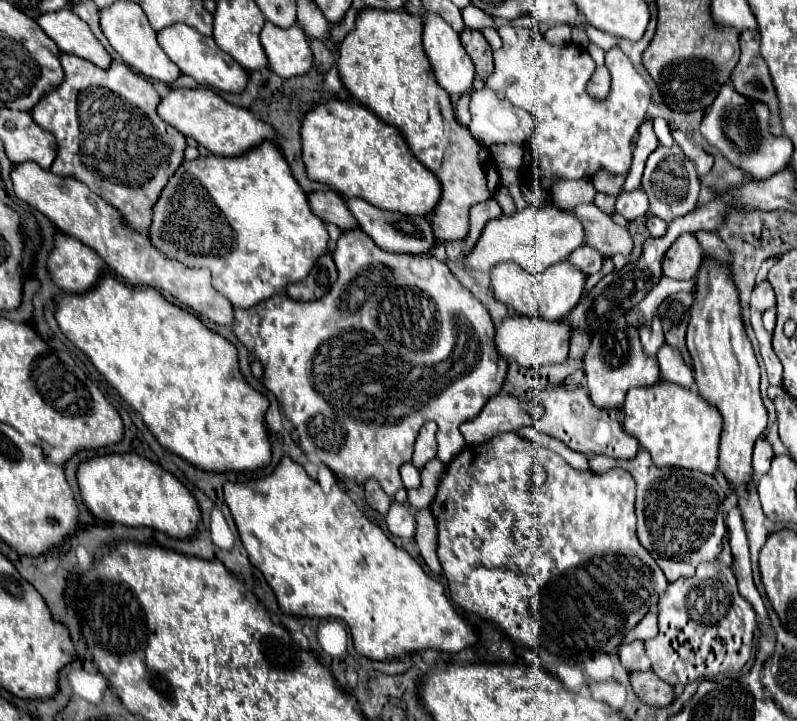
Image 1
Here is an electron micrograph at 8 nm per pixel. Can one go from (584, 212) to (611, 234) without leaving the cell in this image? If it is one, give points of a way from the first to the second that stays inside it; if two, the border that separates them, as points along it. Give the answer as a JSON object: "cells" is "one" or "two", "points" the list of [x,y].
{"cells":"one","points":[[604,222],[611,233]]}

